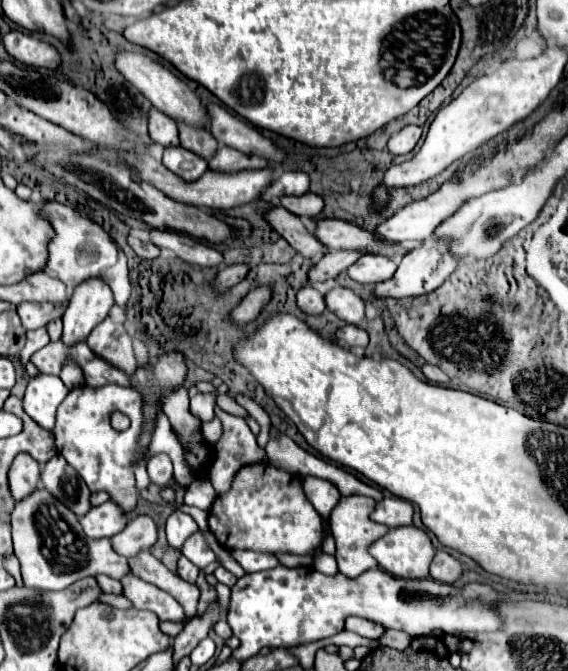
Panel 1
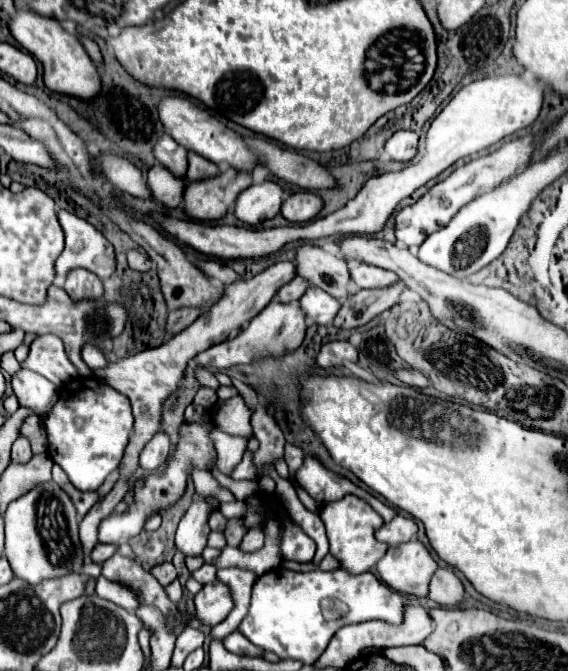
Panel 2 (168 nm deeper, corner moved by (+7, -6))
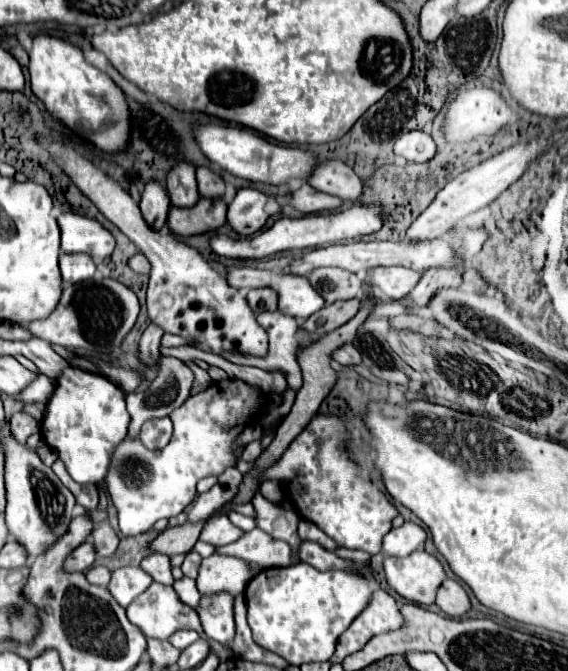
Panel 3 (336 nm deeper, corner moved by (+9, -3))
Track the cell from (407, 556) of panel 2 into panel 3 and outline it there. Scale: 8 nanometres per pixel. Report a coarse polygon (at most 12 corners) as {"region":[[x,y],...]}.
{"region":[[424,549],[384,557],[388,585],[416,605],[432,605],[446,573]]}

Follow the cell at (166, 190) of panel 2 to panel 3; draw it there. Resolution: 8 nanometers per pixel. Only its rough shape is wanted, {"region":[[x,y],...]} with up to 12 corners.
{"region":[[148,181],[140,209],[154,229],[166,225],[170,195],[160,181]]}

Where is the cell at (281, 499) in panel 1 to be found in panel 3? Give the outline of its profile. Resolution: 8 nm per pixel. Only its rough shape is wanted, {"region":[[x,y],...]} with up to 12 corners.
{"region":[[302,541],[298,557],[316,569],[346,569],[342,561],[314,541]]}

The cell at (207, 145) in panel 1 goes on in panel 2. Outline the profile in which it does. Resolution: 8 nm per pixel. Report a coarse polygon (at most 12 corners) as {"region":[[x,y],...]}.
{"region":[[188,154],[190,182],[206,180],[220,174],[214,162]]}

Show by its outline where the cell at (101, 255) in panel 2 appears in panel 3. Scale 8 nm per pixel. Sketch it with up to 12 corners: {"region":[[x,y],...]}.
{"region":[[62,213],[64,253],[112,255],[114,237],[98,221]]}

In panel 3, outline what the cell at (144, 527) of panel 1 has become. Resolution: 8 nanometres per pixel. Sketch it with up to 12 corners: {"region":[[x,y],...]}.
{"region":[[82,543],[70,553],[66,569],[86,571],[94,565],[94,543]]}

